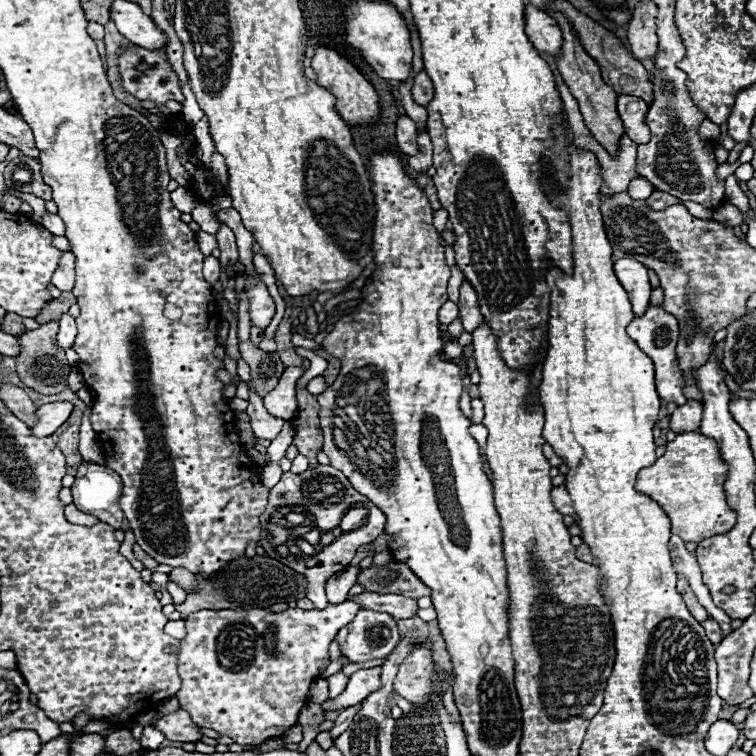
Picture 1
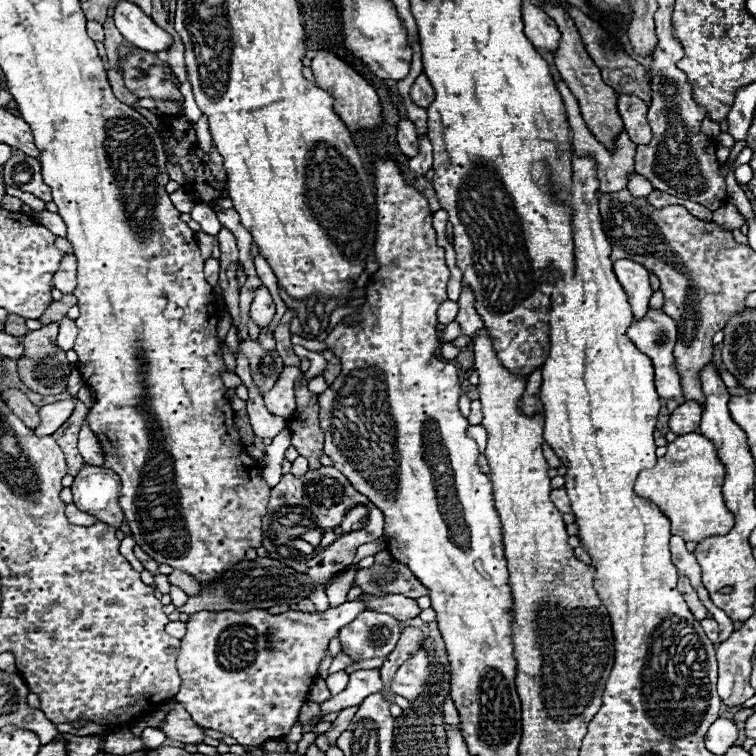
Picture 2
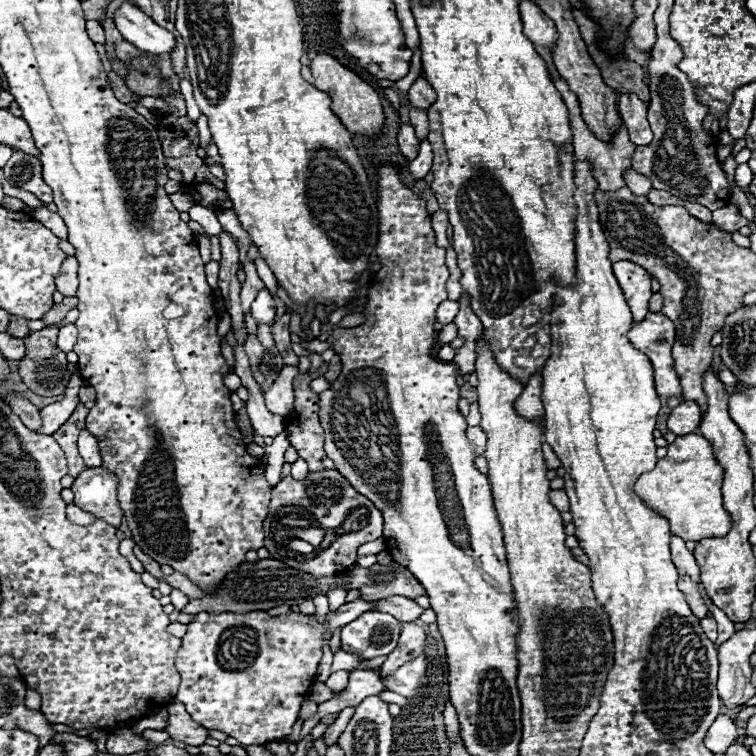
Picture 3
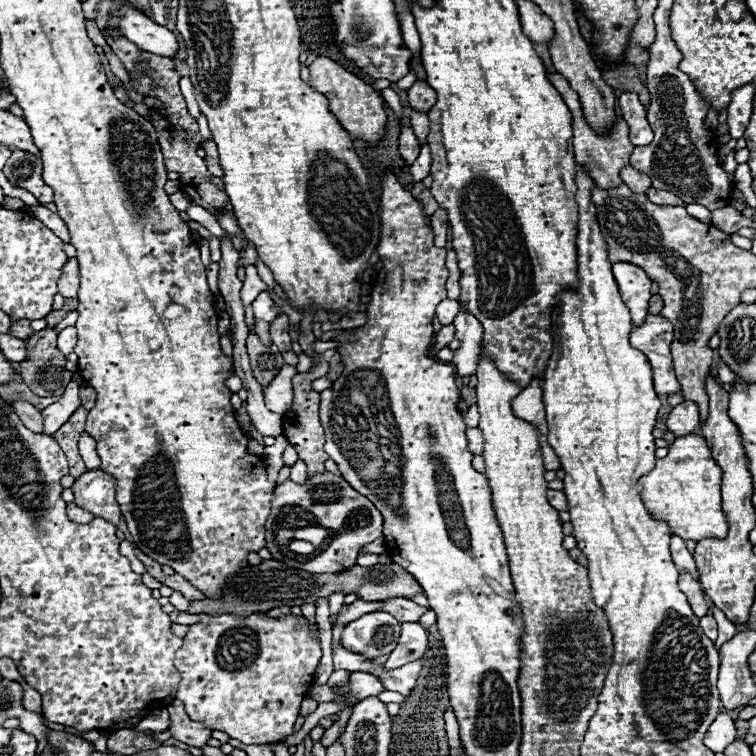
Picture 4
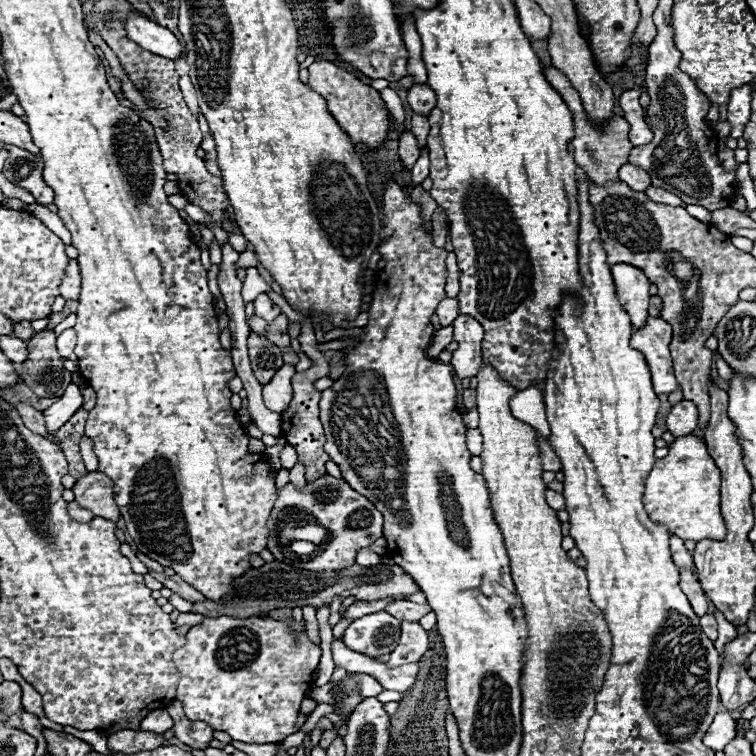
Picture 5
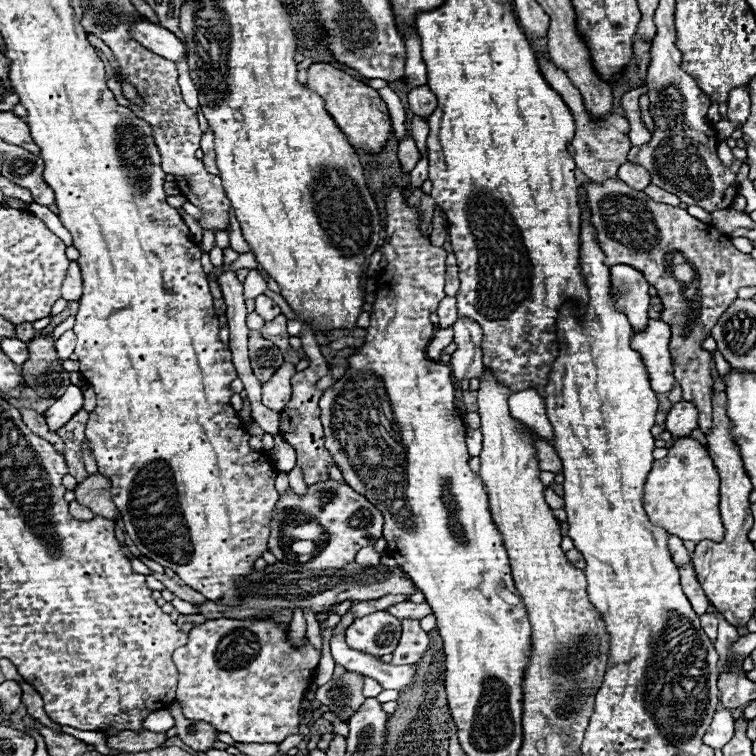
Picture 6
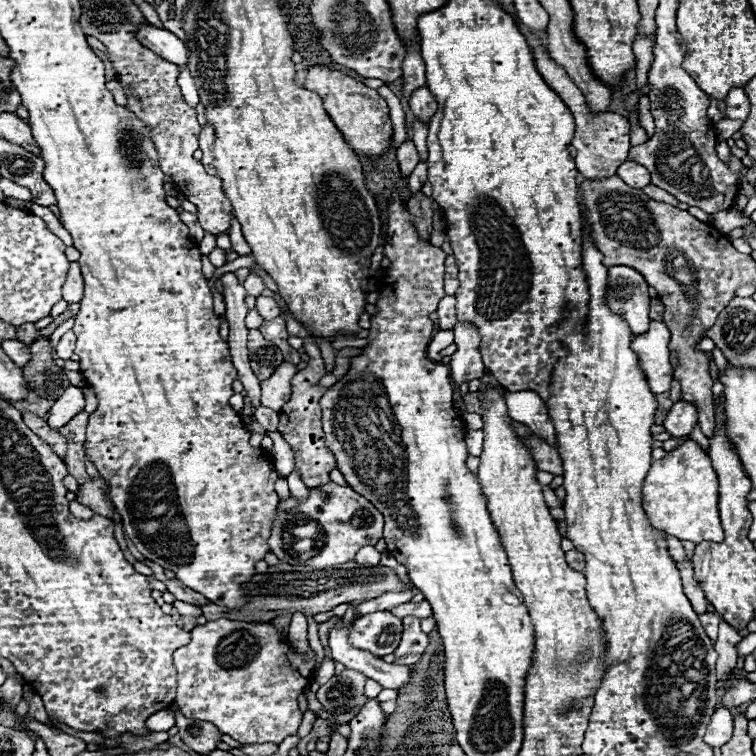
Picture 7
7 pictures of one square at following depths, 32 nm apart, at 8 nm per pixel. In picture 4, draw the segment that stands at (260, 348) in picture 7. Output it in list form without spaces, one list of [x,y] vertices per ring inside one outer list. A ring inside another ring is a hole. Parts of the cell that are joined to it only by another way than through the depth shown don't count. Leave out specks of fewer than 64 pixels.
[[[250,334],[248,336],[246,348],[248,348],[248,354],[250,354],[254,378],[262,386],[270,384],[274,380],[274,376],[278,374],[278,370],[284,366],[284,360],[282,360],[280,350],[274,344],[270,344],[270,346],[262,344],[262,340],[256,334]]]

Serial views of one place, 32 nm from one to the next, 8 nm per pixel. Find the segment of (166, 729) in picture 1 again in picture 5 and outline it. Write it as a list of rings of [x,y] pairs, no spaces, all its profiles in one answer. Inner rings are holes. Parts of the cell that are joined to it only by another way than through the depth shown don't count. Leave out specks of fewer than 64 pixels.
[[[174,700],[168,706],[170,716],[174,718],[174,726],[172,730],[176,732],[174,736],[180,738],[184,744],[196,748],[196,750],[206,750],[210,746],[210,742],[214,740],[214,730],[204,724],[204,722],[192,722],[184,716],[182,712],[182,704],[178,704],[178,700]]]

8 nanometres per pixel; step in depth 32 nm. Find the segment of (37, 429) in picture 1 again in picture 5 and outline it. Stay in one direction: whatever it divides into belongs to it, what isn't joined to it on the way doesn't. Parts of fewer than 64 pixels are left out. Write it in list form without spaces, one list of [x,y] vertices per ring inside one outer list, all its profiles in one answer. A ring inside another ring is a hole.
[[[70,384],[64,396],[56,404],[52,404],[48,410],[44,410],[48,432],[56,432],[60,426],[64,426],[78,408],[82,408],[82,394],[76,384]]]

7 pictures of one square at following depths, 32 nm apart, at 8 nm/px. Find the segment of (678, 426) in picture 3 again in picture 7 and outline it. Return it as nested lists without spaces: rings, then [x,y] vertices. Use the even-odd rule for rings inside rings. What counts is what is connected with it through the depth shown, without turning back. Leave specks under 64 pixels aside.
[[[676,402],[664,420],[664,428],[670,436],[680,438],[680,436],[688,436],[692,432],[692,428],[696,426],[696,420],[698,420],[698,412],[696,412],[694,404]]]

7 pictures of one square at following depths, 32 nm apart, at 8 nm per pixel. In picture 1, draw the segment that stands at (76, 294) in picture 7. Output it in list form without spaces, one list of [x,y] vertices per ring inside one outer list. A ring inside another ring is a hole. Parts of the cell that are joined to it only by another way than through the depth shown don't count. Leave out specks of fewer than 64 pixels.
[[[64,252],[60,258],[60,266],[58,272],[54,272],[52,276],[52,284],[62,290],[62,292],[72,292],[76,280],[74,280],[74,254],[72,252]]]

